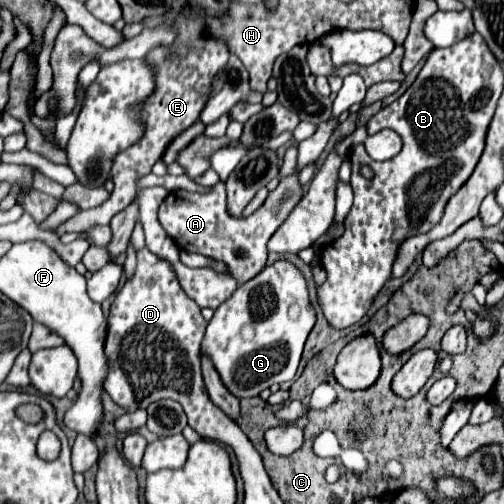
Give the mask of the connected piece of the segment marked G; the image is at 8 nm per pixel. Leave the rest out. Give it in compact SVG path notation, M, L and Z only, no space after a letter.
M275 261L251 281L239 285L237 291L215 309L201 343L201 351L213 359L223 383L227 389L231 389L231 393L235 393L235 397L257 397L263 389L269 389L275 383L291 381L295 377L303 345L315 321L317 311L309 301L309 289L303 273L289 261Z

